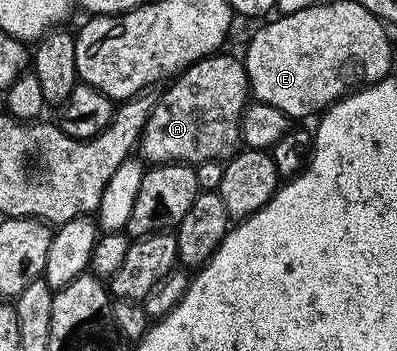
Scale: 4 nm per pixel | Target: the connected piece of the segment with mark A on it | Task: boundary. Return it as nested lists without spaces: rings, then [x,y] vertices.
[[[226,53],[212,54],[192,63],[165,87],[162,100],[151,107],[137,144],[147,163],[216,162],[229,159],[239,149],[242,113],[252,95],[243,59]]]

